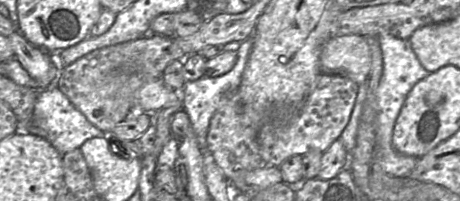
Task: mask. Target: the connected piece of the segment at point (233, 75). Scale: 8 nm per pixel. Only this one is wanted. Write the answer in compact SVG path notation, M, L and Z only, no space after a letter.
M252 38L243 40L234 67L218 77L201 77L185 82L180 91L182 106L189 116L196 137L205 145L210 121L224 96L237 90L252 49Z

